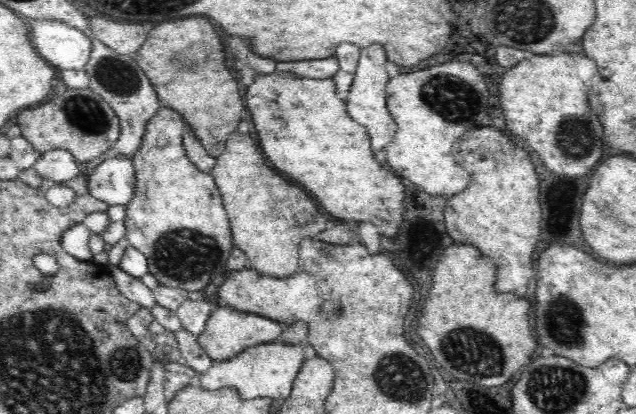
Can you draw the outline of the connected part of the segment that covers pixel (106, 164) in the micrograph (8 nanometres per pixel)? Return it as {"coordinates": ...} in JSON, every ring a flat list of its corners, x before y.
{"coordinates":[[114,155,103,158,87,175,90,194,108,205,125,205,134,194,132,157]]}

